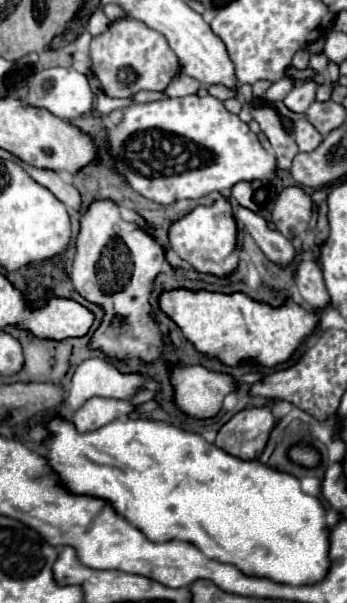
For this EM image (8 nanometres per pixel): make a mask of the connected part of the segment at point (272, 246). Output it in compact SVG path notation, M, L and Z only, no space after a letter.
M232 202L232 208L234 208L236 222L252 234L254 242L258 244L258 248L264 252L264 256L270 262L284 268L286 264L290 264L294 260L296 250L294 250L292 242L288 238L284 238L280 232L270 230L262 216L256 216L252 210L242 208L236 202Z

